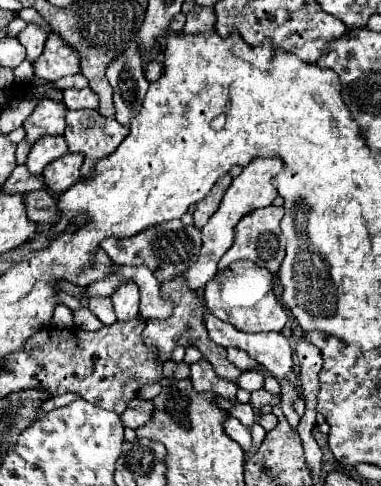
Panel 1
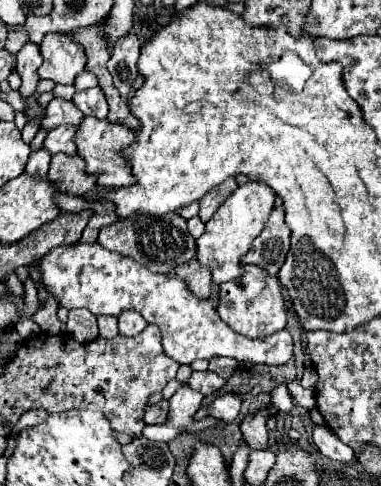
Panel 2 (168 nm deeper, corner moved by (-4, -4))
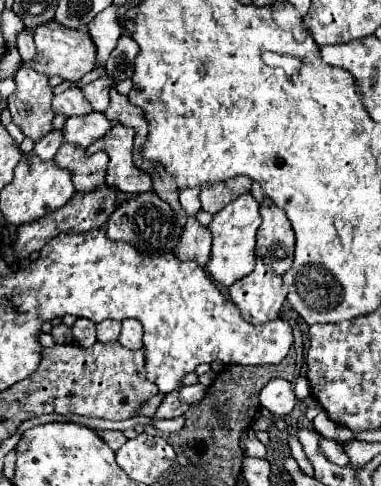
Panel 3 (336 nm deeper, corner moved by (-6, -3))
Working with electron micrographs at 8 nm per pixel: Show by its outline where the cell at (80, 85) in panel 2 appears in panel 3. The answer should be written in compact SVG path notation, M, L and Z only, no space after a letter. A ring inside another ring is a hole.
M111 5L105 11L97 13L97 17L89 23L89 33L97 47L97 65L101 65L109 57L111 49L117 45L117 39L121 37L121 25L117 21L117 7Z

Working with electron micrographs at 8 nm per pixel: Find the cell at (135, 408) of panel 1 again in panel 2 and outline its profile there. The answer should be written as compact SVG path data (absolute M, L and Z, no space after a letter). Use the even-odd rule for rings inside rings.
M163 398L161 402L147 406L143 420L145 420L145 424L161 424L167 420L167 412L169 412L169 400Z

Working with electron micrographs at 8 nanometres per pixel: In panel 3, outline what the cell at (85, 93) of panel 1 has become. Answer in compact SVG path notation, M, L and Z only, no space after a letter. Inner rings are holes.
M99 77L97 81L83 85L83 95L91 101L93 111L105 113L105 109L109 107L109 89L113 87L113 79L111 77Z

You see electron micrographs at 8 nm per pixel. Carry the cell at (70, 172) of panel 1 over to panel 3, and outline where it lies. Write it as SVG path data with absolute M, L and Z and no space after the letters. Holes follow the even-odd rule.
M61 145L55 163L63 169L71 171L73 185L79 193L89 193L97 185L105 183L105 169L107 169L107 153L97 151L93 155L87 155L77 145Z

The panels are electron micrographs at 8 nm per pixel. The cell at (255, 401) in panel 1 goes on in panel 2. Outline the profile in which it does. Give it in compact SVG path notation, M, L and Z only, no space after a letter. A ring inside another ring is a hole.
M265 406L261 410L257 410L255 414L247 414L241 422L241 432L247 440L247 444L257 450L257 448L267 448L267 440L269 440L269 432L267 432L267 418L271 414L275 414L277 408L275 406Z

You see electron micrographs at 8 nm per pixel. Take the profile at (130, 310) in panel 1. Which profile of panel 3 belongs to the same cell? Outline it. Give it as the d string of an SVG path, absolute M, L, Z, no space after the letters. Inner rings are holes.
M125 319L123 329L119 335L119 343L127 349L141 349L143 347L143 327L137 319Z

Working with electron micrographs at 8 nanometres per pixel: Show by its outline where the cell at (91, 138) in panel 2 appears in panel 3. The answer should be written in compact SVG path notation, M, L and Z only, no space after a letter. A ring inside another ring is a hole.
M115 125L111 133L97 139L87 153L107 151L109 167L107 167L107 185L121 189L127 195L139 195L151 191L151 175L135 167L131 151L133 151L133 129L125 125Z

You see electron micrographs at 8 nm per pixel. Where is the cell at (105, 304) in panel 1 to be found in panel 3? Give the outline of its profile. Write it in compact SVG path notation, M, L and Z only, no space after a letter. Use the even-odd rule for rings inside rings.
M107 319L107 321L101 321L97 325L97 341L103 341L103 343L117 341L119 333L121 333L121 321Z

